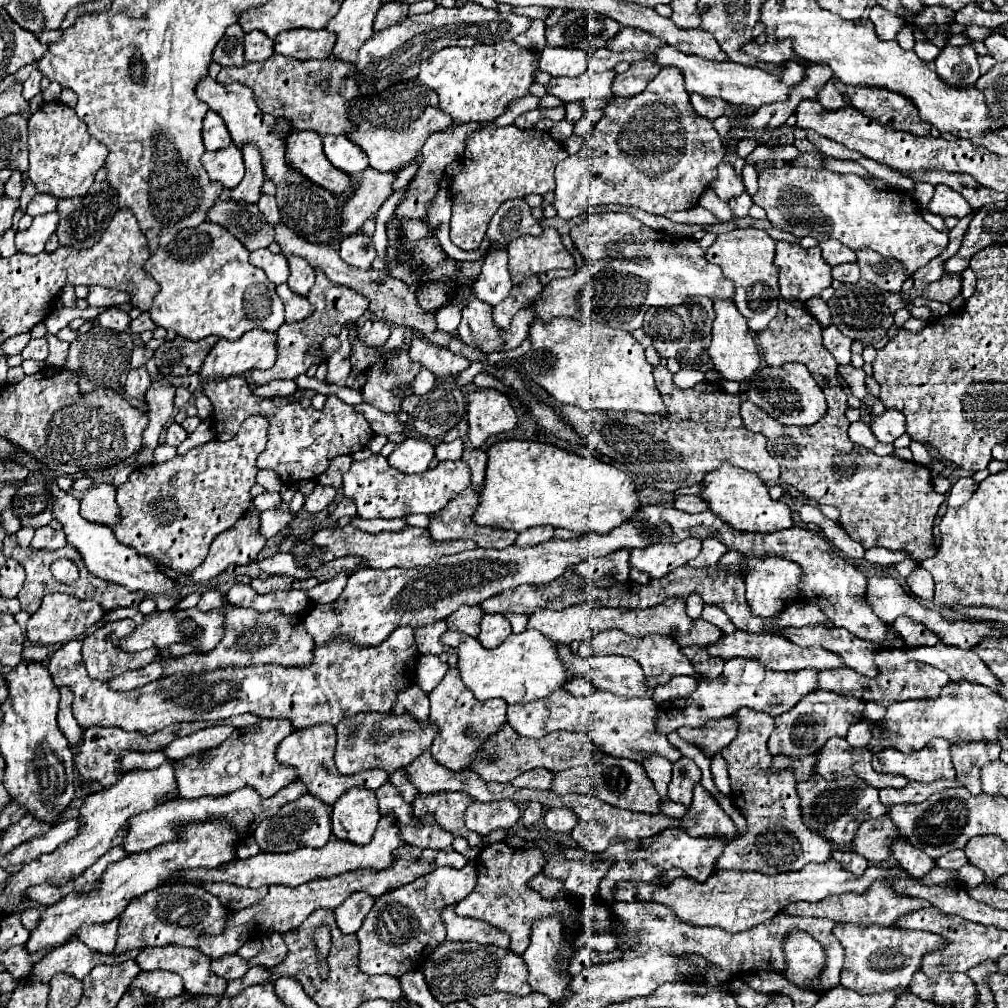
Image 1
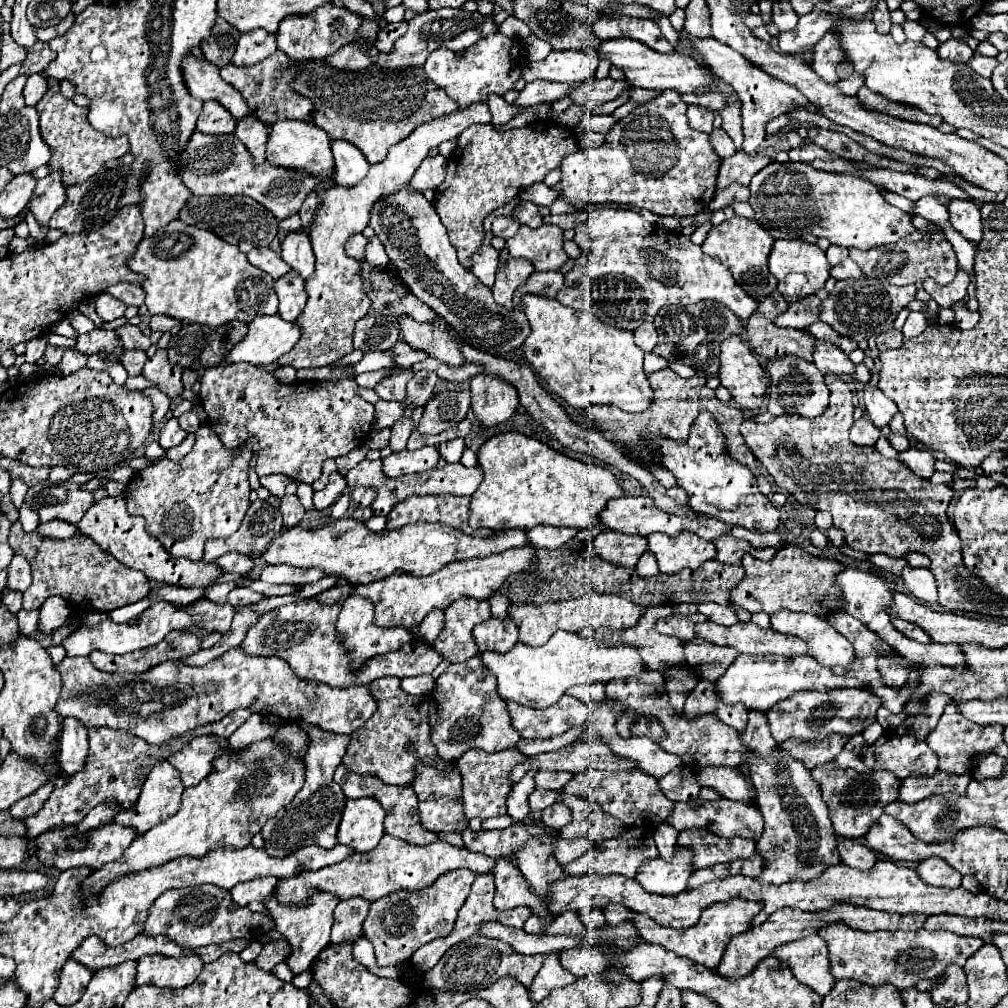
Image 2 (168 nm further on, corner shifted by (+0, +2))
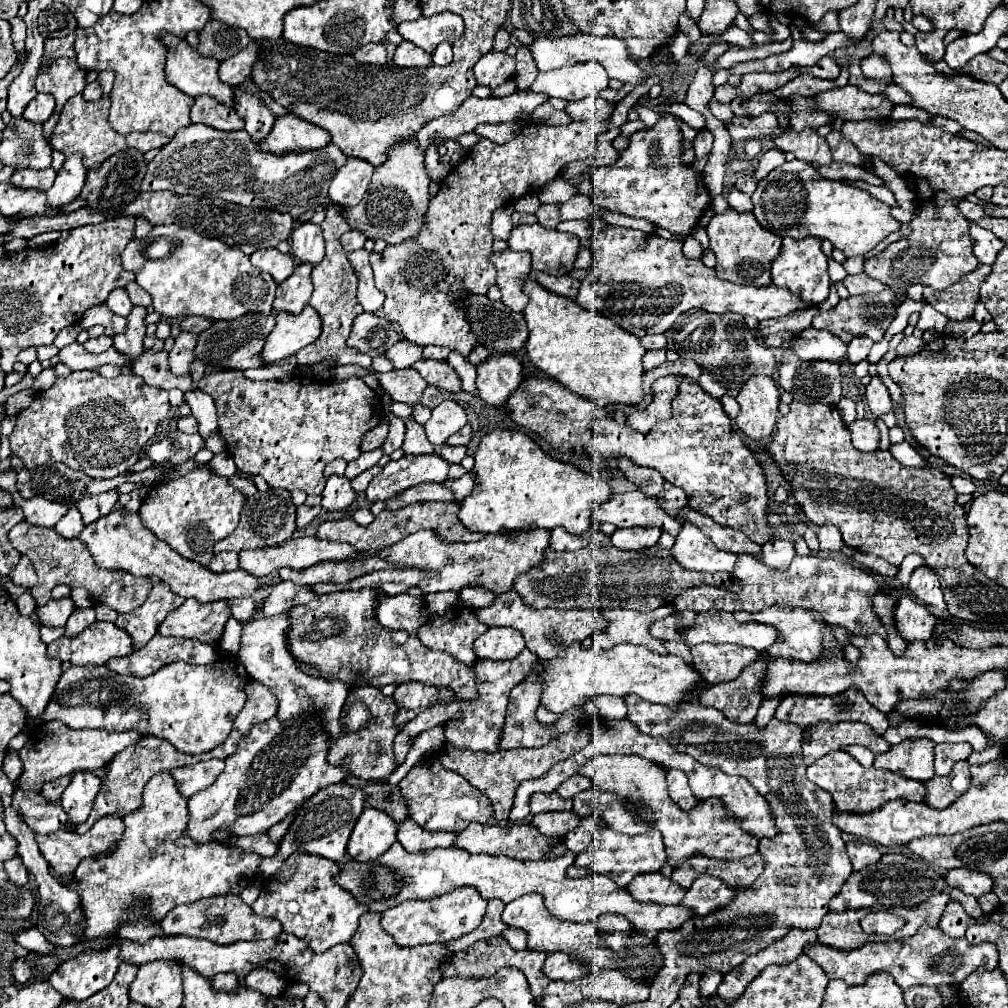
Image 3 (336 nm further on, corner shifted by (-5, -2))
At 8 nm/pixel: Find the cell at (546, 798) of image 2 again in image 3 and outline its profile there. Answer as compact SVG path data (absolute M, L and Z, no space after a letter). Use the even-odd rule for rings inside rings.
M535 793L531 795L531 813L543 813L543 811L569 811L573 807L571 799L561 799L555 793Z

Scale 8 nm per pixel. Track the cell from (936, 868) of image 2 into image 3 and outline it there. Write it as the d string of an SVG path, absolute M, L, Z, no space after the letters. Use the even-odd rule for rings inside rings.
M965 867L949 869L943 875L943 881L949 887L961 889L965 895L973 895L973 897L979 897L983 893L989 893L991 891L991 885L993 885L991 879L989 879L989 875L983 875L979 871L971 871L971 869L965 869Z

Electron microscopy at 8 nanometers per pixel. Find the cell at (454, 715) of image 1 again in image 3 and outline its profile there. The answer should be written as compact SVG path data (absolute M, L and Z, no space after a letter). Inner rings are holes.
M525 649L521 655L517 655L511 661L491 661L491 659L479 659L473 665L473 675L477 681L477 699L459 699L461 719L449 719L445 729L445 745L459 747L459 749L471 749L471 751L501 751L501 735L505 725L505 713L507 713L507 699L511 689L523 681L523 675L531 669L531 663L535 663L535 655Z

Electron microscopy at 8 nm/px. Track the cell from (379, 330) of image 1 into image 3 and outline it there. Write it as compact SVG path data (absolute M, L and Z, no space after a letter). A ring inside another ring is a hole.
M361 313L353 321L353 331L347 345L359 349L361 353L367 353L369 357L377 357L383 355L397 341L399 333L387 317L375 313Z

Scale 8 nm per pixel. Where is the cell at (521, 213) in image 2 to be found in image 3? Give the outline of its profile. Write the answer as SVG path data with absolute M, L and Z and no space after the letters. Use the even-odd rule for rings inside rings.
M541 205L535 215L539 219L539 225L543 225L545 229L555 229L555 225L561 221L559 207L555 207L555 205Z

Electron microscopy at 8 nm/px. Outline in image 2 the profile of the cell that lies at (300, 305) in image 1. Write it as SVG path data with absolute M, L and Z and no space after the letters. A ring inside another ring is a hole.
M296 271L286 273L274 283L274 291L278 295L278 313L286 321L296 321L306 305L306 291L304 281Z

